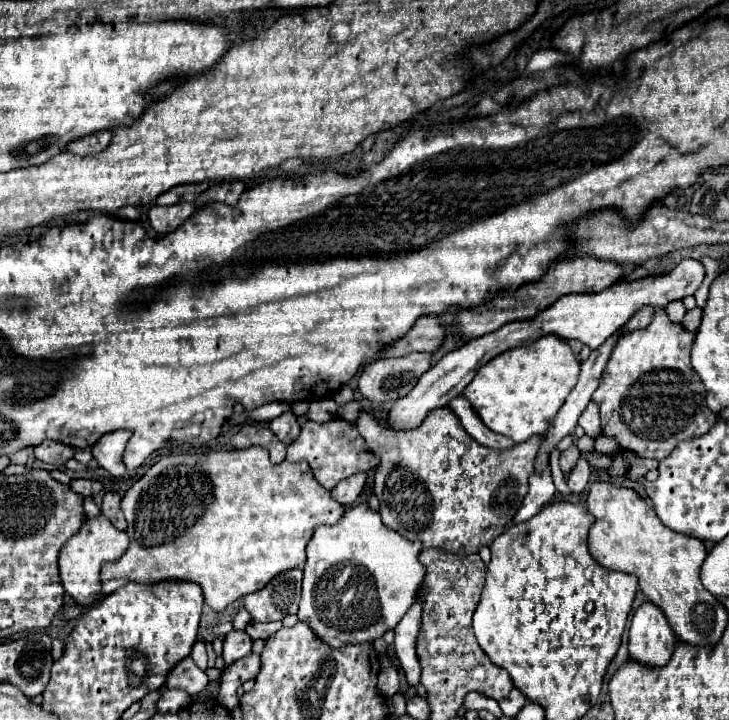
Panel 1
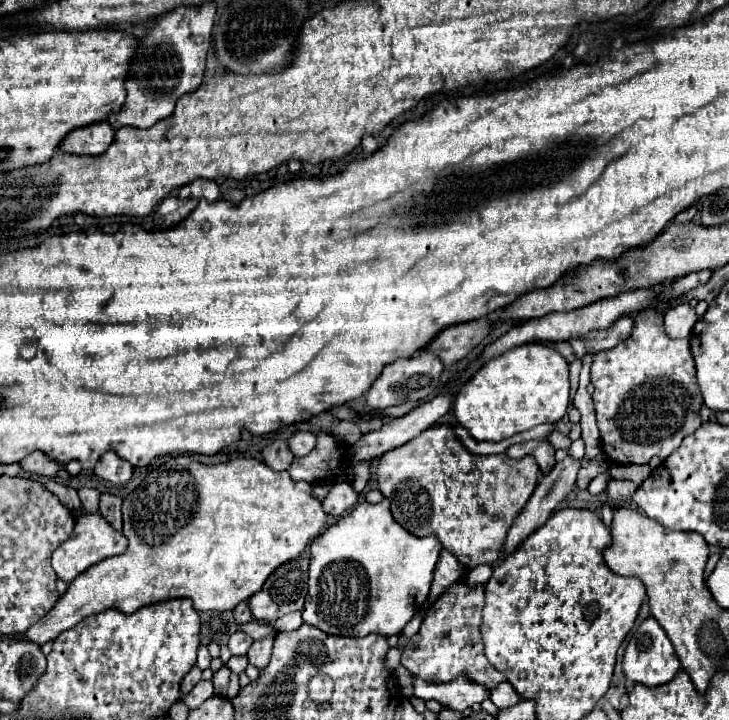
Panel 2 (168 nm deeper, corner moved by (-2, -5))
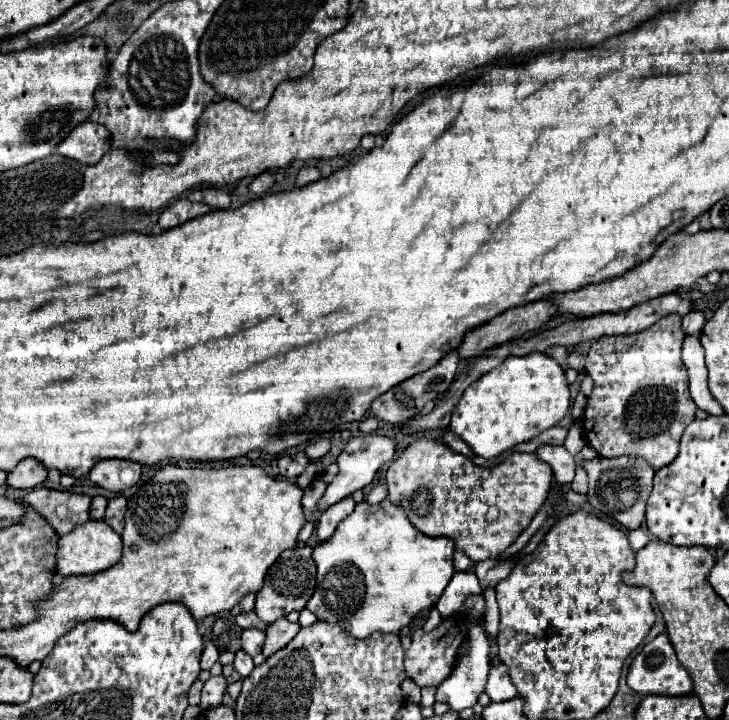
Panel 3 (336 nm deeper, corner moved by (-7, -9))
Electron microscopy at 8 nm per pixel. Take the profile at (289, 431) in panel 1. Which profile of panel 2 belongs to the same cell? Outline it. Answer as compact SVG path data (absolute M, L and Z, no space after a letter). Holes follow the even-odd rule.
M295 432L295 434L291 434L287 444L295 456L305 456L315 446L315 434L313 432Z

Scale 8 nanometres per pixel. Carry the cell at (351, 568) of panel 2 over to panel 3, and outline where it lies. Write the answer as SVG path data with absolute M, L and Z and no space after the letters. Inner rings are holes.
M388 498L378 506L360 502L356 504L356 510L338 524L334 536L314 548L312 558L318 566L318 576L316 590L306 608L314 612L318 620L338 624L354 638L366 638L378 630L398 634L418 612L432 608L440 600L454 574L452 554L454 542L450 538L430 538L418 532L418 528L410 524L406 512L394 506Z

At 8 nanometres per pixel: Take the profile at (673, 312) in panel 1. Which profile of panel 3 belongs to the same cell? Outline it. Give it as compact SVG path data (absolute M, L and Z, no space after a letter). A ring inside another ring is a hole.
M688 312L682 320L682 326L684 326L684 332L686 334L700 334L702 332L702 326L704 326L704 314L702 312Z

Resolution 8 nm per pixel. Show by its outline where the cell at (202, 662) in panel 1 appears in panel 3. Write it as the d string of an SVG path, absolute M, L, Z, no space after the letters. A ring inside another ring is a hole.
M208 644L208 646L204 648L204 654L202 654L202 670L210 670L212 664L218 662L218 656L220 656L218 648L216 648L214 644Z

